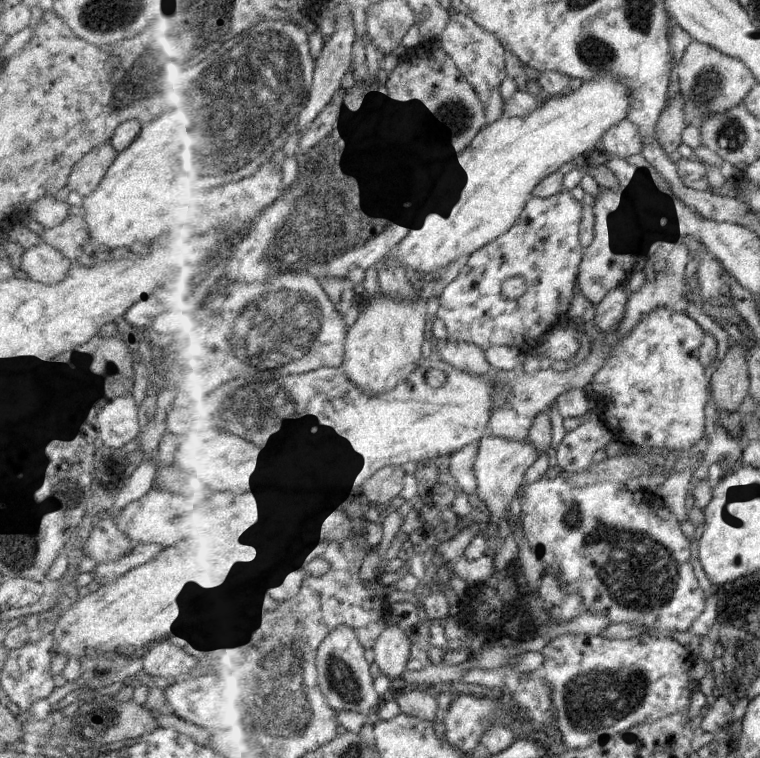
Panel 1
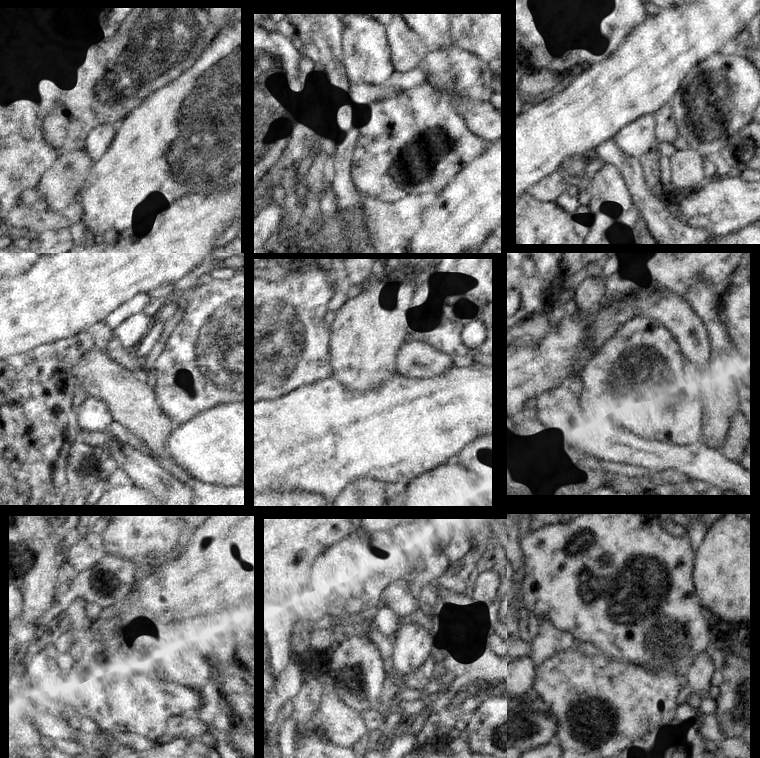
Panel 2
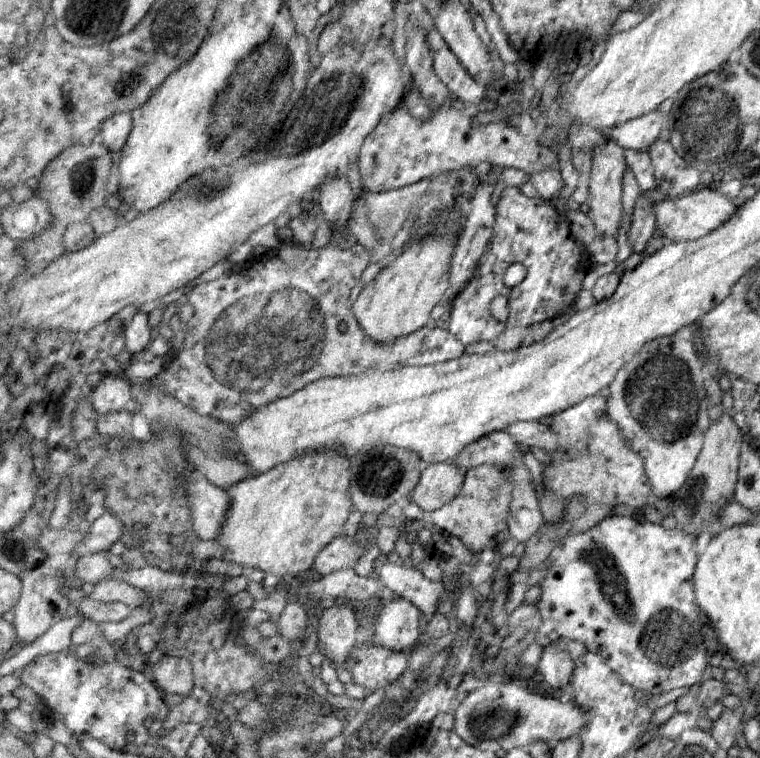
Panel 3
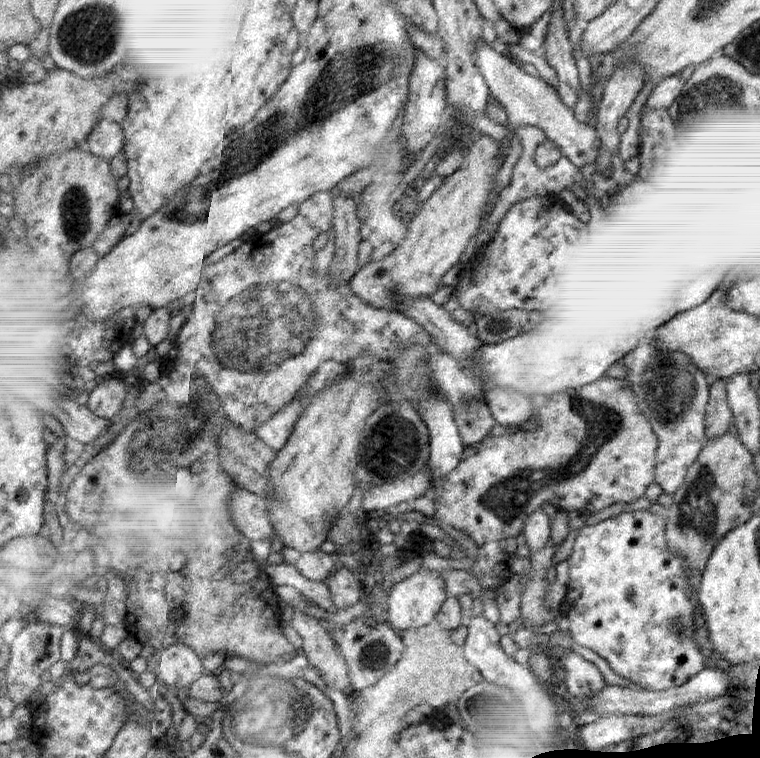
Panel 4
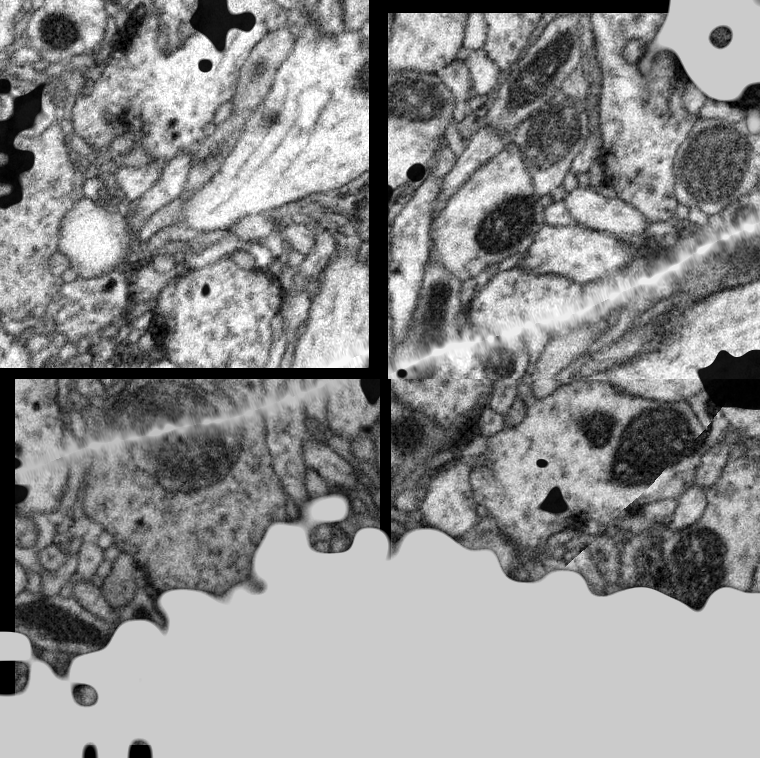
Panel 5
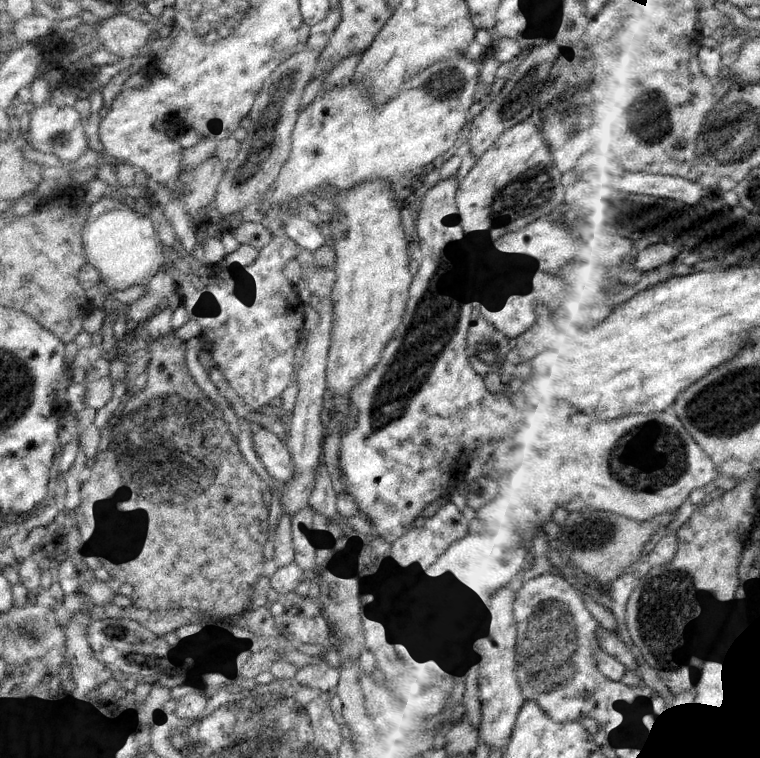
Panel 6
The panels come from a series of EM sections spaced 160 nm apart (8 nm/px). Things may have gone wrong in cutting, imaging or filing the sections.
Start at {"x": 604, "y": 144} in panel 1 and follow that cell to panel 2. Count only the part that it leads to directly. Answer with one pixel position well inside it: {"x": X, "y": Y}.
{"x": 638, "y": 138}

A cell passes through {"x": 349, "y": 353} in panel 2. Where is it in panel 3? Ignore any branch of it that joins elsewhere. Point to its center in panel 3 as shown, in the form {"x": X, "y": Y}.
{"x": 398, "y": 302}

